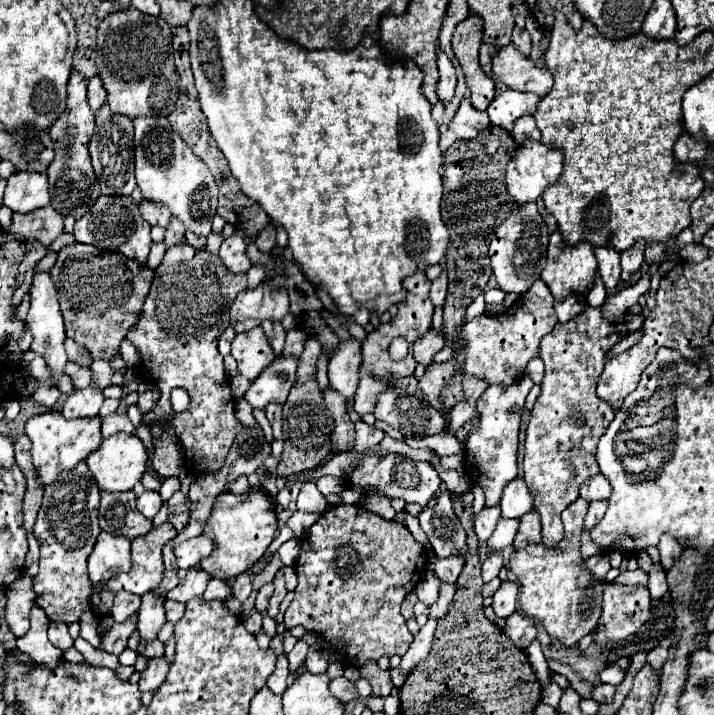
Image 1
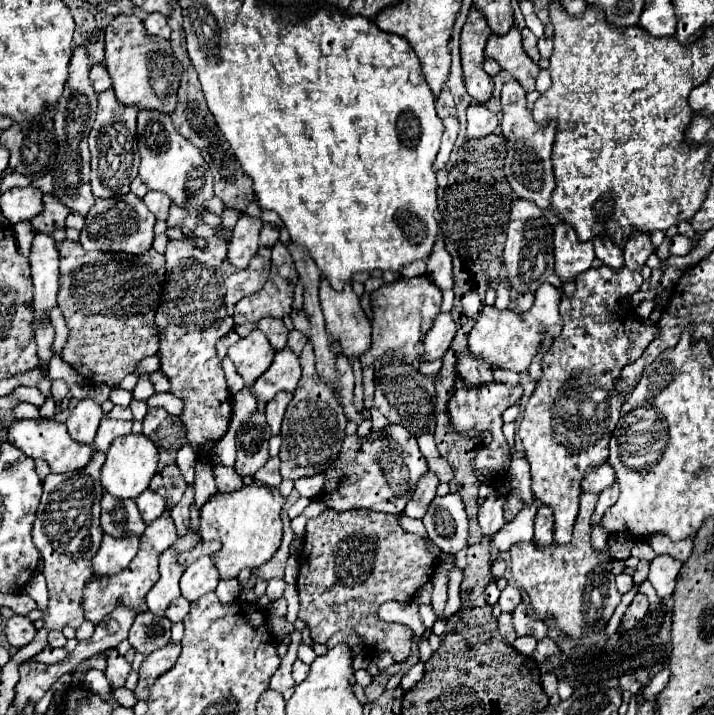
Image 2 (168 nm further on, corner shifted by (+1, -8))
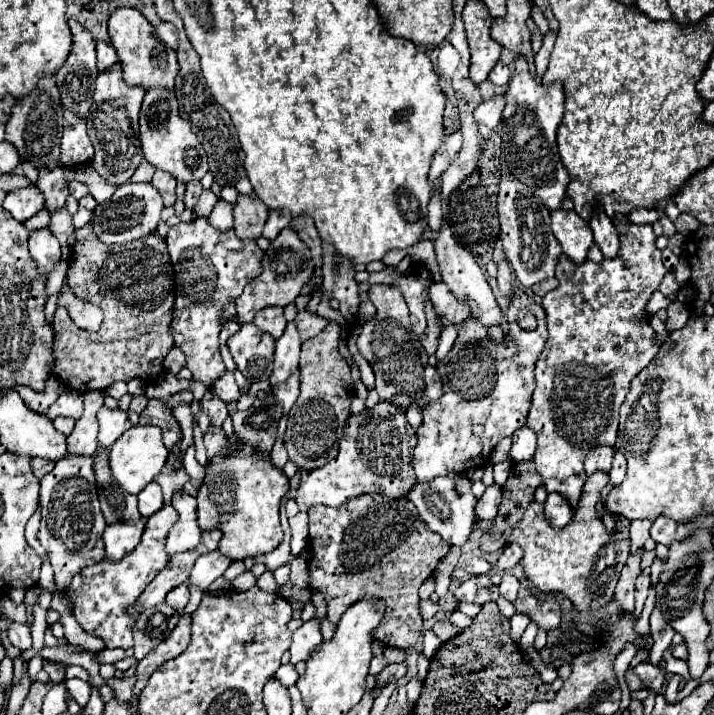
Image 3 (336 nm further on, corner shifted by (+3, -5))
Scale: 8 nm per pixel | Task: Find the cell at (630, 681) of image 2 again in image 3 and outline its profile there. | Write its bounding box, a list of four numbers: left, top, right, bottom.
[633,663,667,693]

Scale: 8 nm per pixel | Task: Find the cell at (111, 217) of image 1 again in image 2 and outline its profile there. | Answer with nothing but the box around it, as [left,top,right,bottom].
[79,192,155,254]

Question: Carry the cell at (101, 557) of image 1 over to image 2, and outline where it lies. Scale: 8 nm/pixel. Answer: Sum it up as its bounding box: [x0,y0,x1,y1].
[93,534,139,576]

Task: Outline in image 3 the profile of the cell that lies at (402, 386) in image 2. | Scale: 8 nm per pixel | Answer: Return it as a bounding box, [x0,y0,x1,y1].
[357,285,443,409]

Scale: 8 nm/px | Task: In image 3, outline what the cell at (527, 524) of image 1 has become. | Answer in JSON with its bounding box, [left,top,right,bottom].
[545,493,573,529]

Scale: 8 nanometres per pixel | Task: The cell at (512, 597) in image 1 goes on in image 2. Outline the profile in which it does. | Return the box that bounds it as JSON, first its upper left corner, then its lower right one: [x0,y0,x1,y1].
[499,586,521,612]

